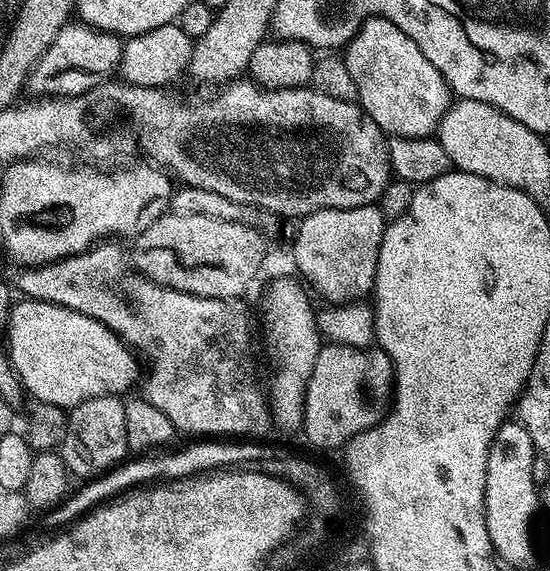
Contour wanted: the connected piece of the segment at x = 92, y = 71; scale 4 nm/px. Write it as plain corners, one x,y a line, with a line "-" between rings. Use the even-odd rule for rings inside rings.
79,20
69,21
58,36
46,48
46,52
32,66
26,83
27,89
36,96
76,98
90,88
107,82
117,73
124,42
105,30
95,30

